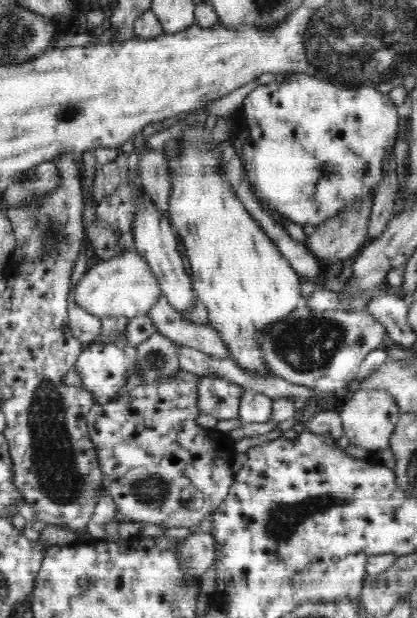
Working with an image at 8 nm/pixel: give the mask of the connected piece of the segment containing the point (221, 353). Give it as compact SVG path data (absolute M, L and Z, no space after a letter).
M162 297L159 303L148 313L158 333L170 339L174 344L188 346L218 359L228 359L230 350L219 334L208 324L187 322Z

